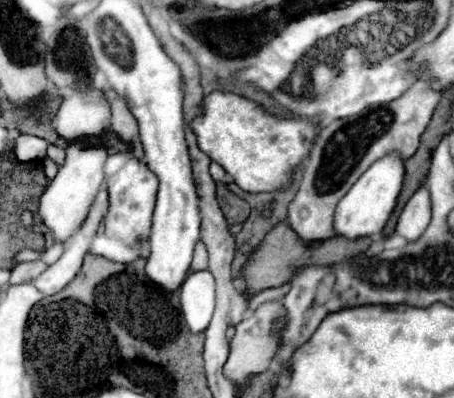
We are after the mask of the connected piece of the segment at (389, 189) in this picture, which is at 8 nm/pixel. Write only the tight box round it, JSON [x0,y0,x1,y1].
[335,151,405,239]

